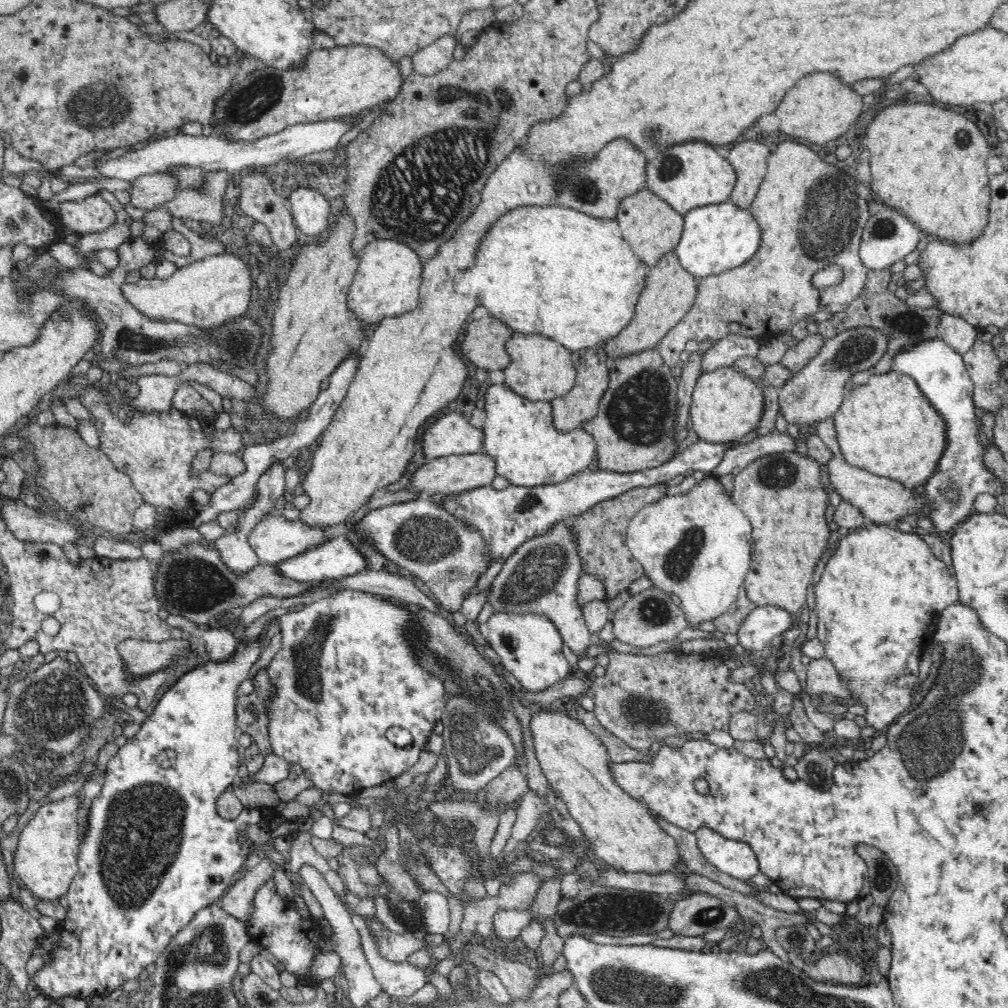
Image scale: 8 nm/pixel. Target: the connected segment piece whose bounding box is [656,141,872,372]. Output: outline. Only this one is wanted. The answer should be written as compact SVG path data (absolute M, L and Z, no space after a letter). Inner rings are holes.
M782 141L777 145L776 150L770 152L767 158L766 164L766 174L764 175L762 184L760 184L758 192L752 202L751 212L754 217L754 220L758 223L761 232L761 243L756 251L756 254L744 264L722 272L722 274L712 274L712 276L706 276L706 278L700 278L697 284L697 295L694 301L694 304L690 306L690 310L686 313L686 316L682 320L678 321L678 324L674 326L665 337L662 337L662 340L657 344L657 350L660 353L660 356L663 358L663 361L675 372L679 370L683 361L684 350L686 350L686 342L698 342L701 343L702 340L708 340L708 342L719 342L722 338L726 339L728 334L741 334L742 336L749 336L749 338L755 339L761 345L766 343L772 336L777 336L788 332L794 326L798 324L800 320L810 321L810 316L812 314L818 314L822 310L839 311L846 308L850 302L854 301L858 296L861 295L863 286L867 280L867 274L869 269L867 266L860 260L859 255L859 244L861 241L861 234L863 228L865 227L865 222L872 216L868 210L868 198L863 198L858 194L856 188L860 186L854 177L851 170L847 167L845 168L836 168L830 163L826 163L824 159L820 158L818 153L815 153L809 146L803 145L802 143L796 143L796 141ZM828 265L838 265L844 269L844 278L840 284L834 284L834 286L828 286L828 288L822 288L822 290L816 290L811 285L811 278L813 274L821 268L824 268Z

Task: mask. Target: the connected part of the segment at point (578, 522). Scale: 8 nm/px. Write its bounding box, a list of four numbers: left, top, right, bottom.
[571,483,668,600]

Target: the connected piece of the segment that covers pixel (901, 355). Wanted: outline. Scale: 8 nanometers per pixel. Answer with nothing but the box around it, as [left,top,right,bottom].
[892,336,1007,540]

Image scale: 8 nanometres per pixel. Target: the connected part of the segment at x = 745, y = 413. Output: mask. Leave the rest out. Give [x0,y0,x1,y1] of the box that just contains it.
[690,366,764,444]

